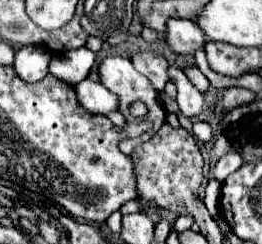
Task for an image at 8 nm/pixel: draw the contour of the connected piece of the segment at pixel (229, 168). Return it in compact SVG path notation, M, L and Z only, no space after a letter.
M227 152L225 156L221 156L221 160L215 164L213 172L215 172L215 178L219 182L223 182L229 174L233 174L239 166L243 164L243 158L237 154L237 152Z

